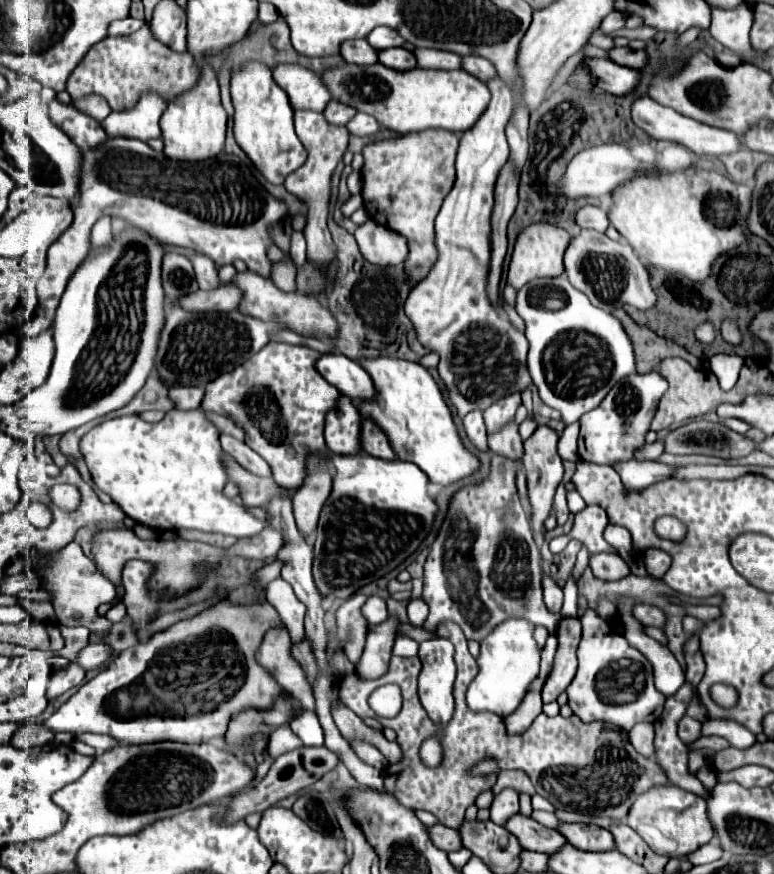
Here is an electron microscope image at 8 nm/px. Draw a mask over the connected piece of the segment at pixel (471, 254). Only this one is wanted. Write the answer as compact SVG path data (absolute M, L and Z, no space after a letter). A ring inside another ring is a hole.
M493 78L493 82L485 82L487 88L491 90L491 102L487 106L487 110L481 114L481 118L475 122L473 128L465 130L461 134L461 142L459 142L459 152L457 152L457 182L453 186L453 190L449 192L449 196L445 198L443 206L441 206L441 212L437 214L435 218L435 244L437 244L437 250L439 250L439 260L435 262L433 270L427 274L425 280L421 280L409 294L409 298L405 300L405 314L407 318L413 322L413 328L415 328L415 334L417 334L417 340L429 350L429 352L437 352L439 354L439 376L449 392L449 400L453 404L453 408L457 410L457 416L463 418L465 414L469 414L471 410L487 410L493 402L505 398L505 394L515 394L515 392L523 392L531 386L531 376L529 376L529 370L527 370L527 338L523 332L519 332L507 318L505 314L493 306L487 298L487 272L489 272L489 218L491 218L491 212L493 212L493 186L495 186L495 180L497 180L497 174L501 172L501 166L507 162L509 158L509 146L507 146L507 138L505 138L505 126L509 122L509 118L513 116L513 110L517 108L517 102L515 102L515 94L513 90L509 90L509 86L505 86L505 82L501 82L501 78Z

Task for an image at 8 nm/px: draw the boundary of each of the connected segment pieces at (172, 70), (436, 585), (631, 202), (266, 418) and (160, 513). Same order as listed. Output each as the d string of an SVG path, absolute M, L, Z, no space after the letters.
M145 24L141 30L129 36L105 38L93 44L83 62L79 62L73 74L67 78L65 90L73 100L77 100L77 96L99 94L115 112L121 112L133 108L141 98L141 92L157 92L167 102L171 102L177 94L191 90L197 84L199 76L201 70L197 70L197 64L189 52L177 54L173 50L167 50L165 44L153 38L149 24Z
M493 454L489 476L479 484L469 484L457 490L445 514L445 520L439 528L435 542L429 548L423 576L423 600L429 604L429 616L425 620L425 630L433 632L441 620L453 620L461 626L467 640L483 642L501 622L509 618L525 618L537 626L545 626L549 634L555 634L559 624L559 614L549 614L543 602L543 570L541 570L541 552L533 540L531 522L525 514L515 486L515 472L521 468L515 460L505 460L503 456Z
M691 166L687 170L667 172L663 170L657 178L633 178L633 182L625 182L625 186L617 186L611 194L613 206L609 208L609 222L617 228L621 236L635 248L641 262L679 272L693 282L701 282L709 276L709 270L719 254L737 248L745 242L745 226L749 214L749 198L751 188L743 184L735 184L727 180L723 174L715 170L703 170L699 166Z
M269 342L261 352L257 352L253 358L249 358L249 362L243 362L243 364L237 366L233 372L221 374L221 378L209 382L209 384L205 386L205 396L203 396L203 402L201 402L201 408L203 408L203 410L211 410L211 412L217 412L217 414L221 414L221 416L227 416L227 418L231 418L239 428L243 428L243 430L245 430L245 444L247 444L251 450L255 450L265 462L269 462L273 480L275 480L279 486L287 486L289 490L297 490L297 488L303 484L303 480L305 480L305 476L307 476L305 460L307 460L307 454L309 454L309 452L325 450L325 454L329 456L327 446L325 446L325 438L323 438L323 426L325 426L325 414L337 406L339 394L337 394L337 388L335 388L335 386L329 386L329 382L325 382L325 378L315 370L315 360L317 360L319 356L321 356L321 354L319 354L317 350L311 350L311 348L307 348L307 346L291 346L291 344L275 344L275 342Z
M171 410L157 424L143 422L139 416L121 416L105 420L91 428L79 442L79 452L91 472L93 482L99 490L111 496L111 500L135 522L151 526L155 530L181 530L195 528L201 532L229 534L235 538L249 538L265 528L265 522L253 518L245 506L231 502L223 496L223 486L227 484L225 468L219 464L221 446L217 428L197 410Z

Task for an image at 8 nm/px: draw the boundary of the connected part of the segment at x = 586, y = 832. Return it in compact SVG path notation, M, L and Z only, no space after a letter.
M561 822L557 828L559 834L565 836L569 844L587 852L603 852L613 848L613 836L605 828L595 824L567 824Z

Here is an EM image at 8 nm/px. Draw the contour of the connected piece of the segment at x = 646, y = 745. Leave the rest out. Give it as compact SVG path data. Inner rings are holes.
M641 722L641 724L633 726L633 730L631 730L627 736L629 736L631 746L633 746L639 754L643 754L645 758L651 758L651 756L653 756L653 738L655 738L653 724Z

